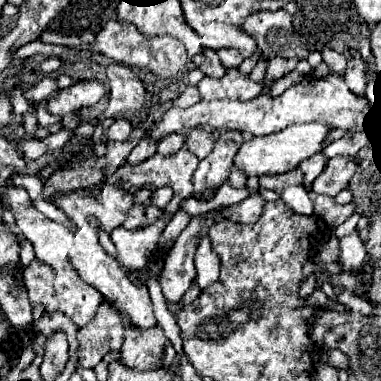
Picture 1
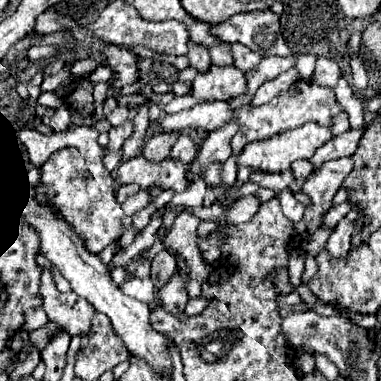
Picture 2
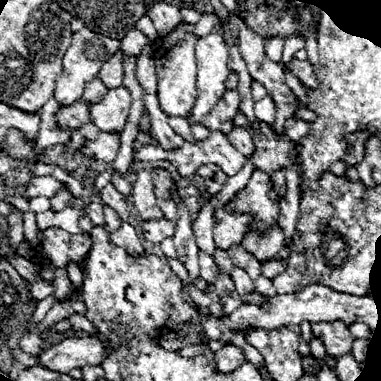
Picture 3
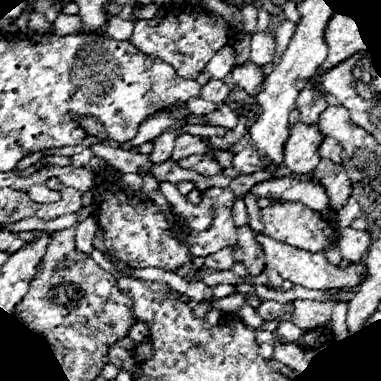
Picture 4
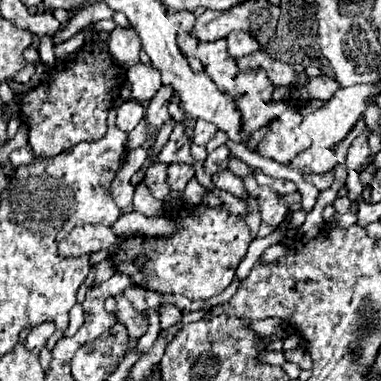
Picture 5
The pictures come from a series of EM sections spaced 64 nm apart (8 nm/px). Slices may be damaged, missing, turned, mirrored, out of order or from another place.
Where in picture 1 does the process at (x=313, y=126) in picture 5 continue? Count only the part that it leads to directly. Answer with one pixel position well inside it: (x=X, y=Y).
(x=273, y=155)

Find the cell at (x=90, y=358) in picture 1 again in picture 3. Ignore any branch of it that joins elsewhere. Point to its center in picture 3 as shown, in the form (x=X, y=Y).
(x=279, y=347)

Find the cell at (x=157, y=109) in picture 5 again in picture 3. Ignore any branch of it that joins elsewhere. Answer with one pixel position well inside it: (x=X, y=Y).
(x=113, y=198)

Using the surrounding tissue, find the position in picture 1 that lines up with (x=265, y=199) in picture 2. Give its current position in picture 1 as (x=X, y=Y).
(x=276, y=196)

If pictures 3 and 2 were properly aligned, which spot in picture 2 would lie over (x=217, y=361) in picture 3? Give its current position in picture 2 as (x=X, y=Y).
(x=59, y=301)

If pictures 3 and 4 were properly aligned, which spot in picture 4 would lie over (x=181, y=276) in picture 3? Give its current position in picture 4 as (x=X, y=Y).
(x=117, y=146)

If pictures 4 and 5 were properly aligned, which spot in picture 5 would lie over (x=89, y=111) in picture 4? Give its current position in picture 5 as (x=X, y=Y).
(x=73, y=231)

